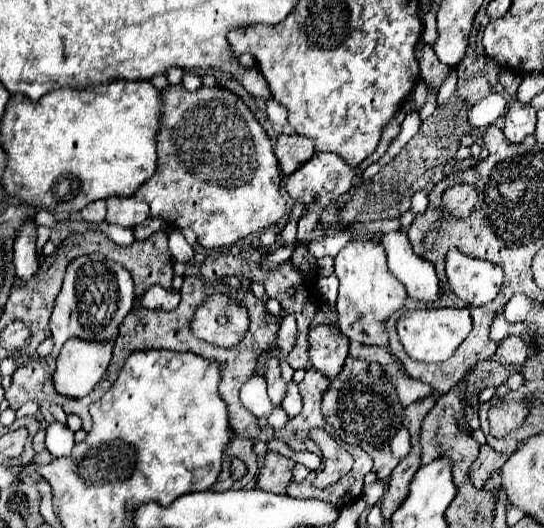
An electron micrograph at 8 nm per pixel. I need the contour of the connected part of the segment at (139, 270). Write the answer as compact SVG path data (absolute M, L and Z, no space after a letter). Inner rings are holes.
M93 231L89 233L89 251L99 251L109 259L117 259L125 269L131 271L133 281L135 281L135 295L141 297L147 287L151 285L161 285L165 289L171 289L171 279L173 279L173 257L169 255L167 249L167 233L159 231L153 233L147 241L135 241L131 247L117 247L105 233ZM93 235L93 239L91 239Z

